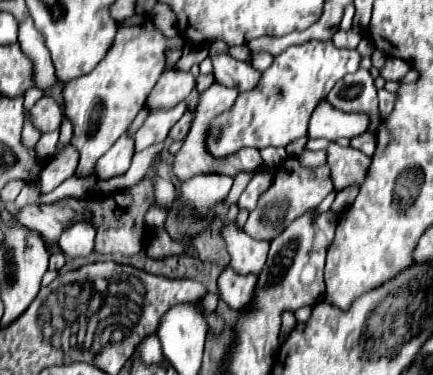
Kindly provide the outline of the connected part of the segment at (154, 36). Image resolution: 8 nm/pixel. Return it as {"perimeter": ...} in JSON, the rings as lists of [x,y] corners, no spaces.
{"perimeter":[[[147,19],[147,25],[131,25],[127,21],[119,23],[117,37],[105,59],[91,73],[65,85],[65,115],[73,123],[71,145],[79,151],[79,167],[75,169],[77,177],[97,175],[97,159],[105,155],[123,133],[127,133],[137,113],[145,107],[151,87],[155,87],[159,75],[165,71],[165,49],[169,47],[183,47],[183,39],[165,39],[151,19]]]}

